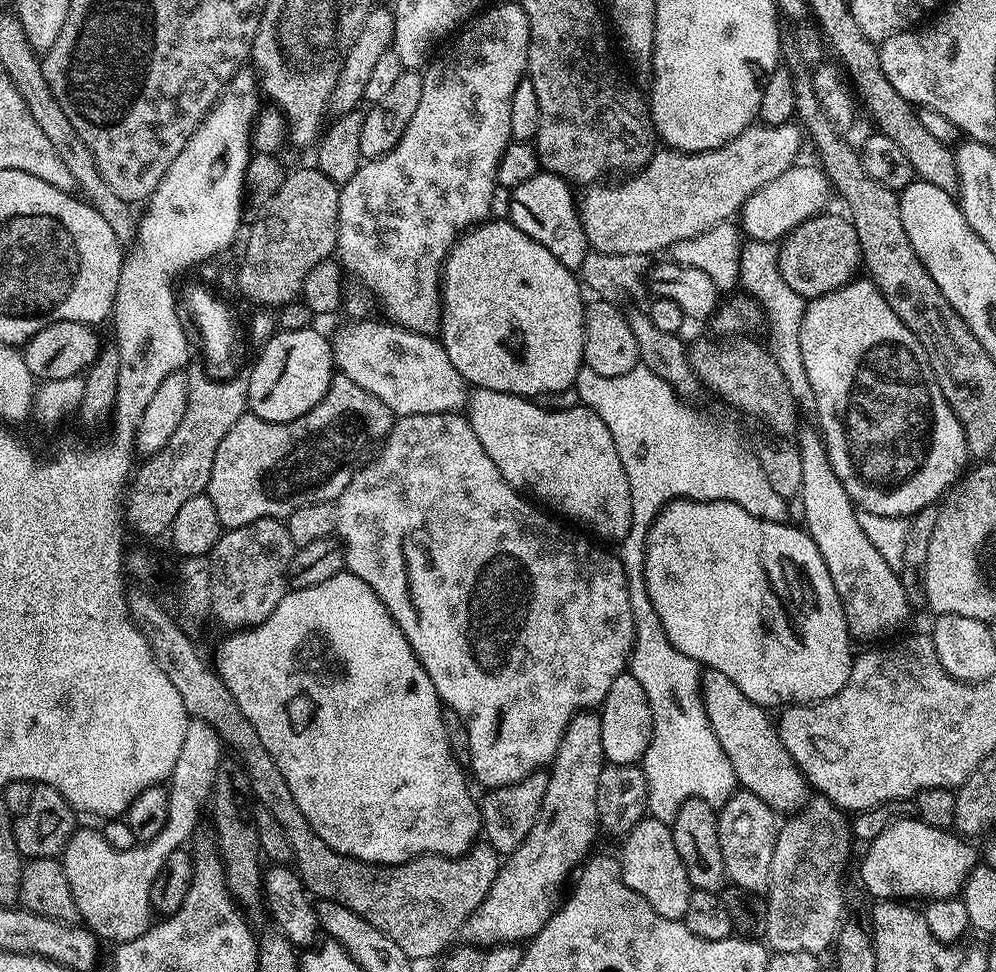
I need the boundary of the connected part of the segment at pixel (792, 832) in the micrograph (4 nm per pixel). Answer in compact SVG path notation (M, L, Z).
M816 794L809 799L808 803L800 809L799 812L789 815L788 820L779 825L776 841L774 842L774 858L770 858L770 882L768 883L768 891L766 899L768 901L768 909L766 910L766 930L763 939L766 941L767 947L773 953L778 952L815 952L824 954L824 951L833 947L836 934L840 931L840 925L845 919L844 916L844 867L848 864L848 855L852 852L852 844L854 845L854 837L850 827L850 820L847 815L836 805L829 802L827 797Z

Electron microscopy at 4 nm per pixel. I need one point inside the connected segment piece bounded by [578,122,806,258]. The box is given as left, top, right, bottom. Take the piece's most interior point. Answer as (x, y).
(679, 195)

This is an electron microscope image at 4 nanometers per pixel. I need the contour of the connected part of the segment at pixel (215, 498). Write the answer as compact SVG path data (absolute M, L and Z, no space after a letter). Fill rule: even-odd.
M339 374L333 375L322 402L318 402L318 406L314 406L314 410L302 414L302 418L294 418L290 422L266 422L262 418L251 414L238 418L238 422L234 422L234 426L230 426L226 438L222 438L222 442L218 442L218 454L214 454L214 466L210 469L210 482L206 489L210 502L214 502L214 510L218 510L218 522L221 529L227 530L238 526L246 526L250 522L262 518L286 518L294 510L298 510L298 506L306 506L314 502L336 501L342 494L342 490L346 490L346 486L350 486L354 474L369 459L373 449L388 435L393 423L394 417L392 411L386 406L386 402L378 402L378 398L374 398L374 394L370 394L370 390L362 390L362 386L358 386L358 382L350 382L350 378Z

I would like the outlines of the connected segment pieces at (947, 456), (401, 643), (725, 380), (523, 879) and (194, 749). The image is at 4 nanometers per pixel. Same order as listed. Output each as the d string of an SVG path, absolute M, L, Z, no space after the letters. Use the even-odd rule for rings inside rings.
M867 278L853 279L851 284L846 284L816 300L807 301L805 316L802 318L800 340L806 375L810 378L810 385L814 388L814 398L817 399L817 416L814 420L818 425L820 437L824 441L830 466L833 467L834 474L841 479L846 494L849 495L856 508L870 514L911 518L926 505L936 504L966 471L964 463L969 463L970 460L966 438L958 418L954 418L954 414L934 378L927 354L922 350L918 338L914 338L914 334L910 334L910 330L902 322L902 318L898 318L898 314L894 314L894 310L890 310L890 302L886 302L886 298L882 298L882 294L871 280Z
M345 570L334 574L334 578L326 578L326 582L318 582L318 586L292 588L284 595L282 602L274 606L274 614L270 614L270 618L255 624L253 628L242 628L228 634L216 648L214 667L222 682L226 682L226 690L234 694L238 710L242 710L242 714L250 718L250 726L258 730L258 738L262 738L262 746L270 753L270 758L274 758L274 766L282 770L282 778L286 778L286 786L290 786L290 794L294 794L298 810L302 810L314 834L318 834L326 846L338 850L338 854L367 864L404 864L407 860L433 854L462 856L477 843L482 832L480 806L477 797L472 797L468 789L470 780L465 769L451 753L442 720L440 695L434 690L434 682L430 682L410 642L406 642L398 622L394 622L390 610L386 610L382 598L378 598L378 594L374 594L362 578Z
M728 338L723 342L716 342L720 344L711 344L708 340L700 340L695 345L694 343L688 349L688 357L690 358L690 362L692 363L692 369L694 370L697 377L700 379L701 385L704 385L707 389L708 387L717 392L718 395L721 396L722 399L725 400L726 403L729 404L732 408L737 408L740 412L745 412L748 416L753 416L756 420L761 420L762 423L765 424L768 428L773 428L773 433L779 434L781 437L788 438L793 435L797 431L798 423L796 424L796 418L798 419L798 409L796 406L796 402L794 398L791 396L791 392L788 386L786 386L786 379L782 376L782 371L779 370L778 364L775 359L771 357L770 352L767 347L763 343L758 344L754 338Z
M589 710L580 712L566 726L562 734L562 742L556 751L548 772L546 798L542 798L542 810L538 810L538 818L534 818L534 827L526 834L526 842L518 846L518 850L507 853L501 863L498 874L494 878L494 886L490 894L466 918L460 936L467 943L487 950L502 944L519 945L527 942L550 922L550 918L561 903L560 887L568 880L568 871L579 869L585 863L586 857L593 851L592 843L598 833L598 774L602 774L605 766L604 751L602 750L602 722L599 711Z
M209 731L208 744L192 744L191 735L182 738L182 750L178 754L178 762L174 762L174 770L170 777L168 797L170 798L170 814L164 829L153 840L141 843L130 850L114 850L110 842L106 842L103 831L92 828L77 827L70 842L62 853L62 863L66 882L70 882L70 890L80 911L80 920L83 927L88 928L101 941L123 942L138 938L154 923L154 909L152 907L152 887L162 870L166 866L166 858L174 854L174 850L185 847L192 836L192 831L200 824L200 807L209 803L212 787L216 781L216 771L226 752L226 745L219 734Z

